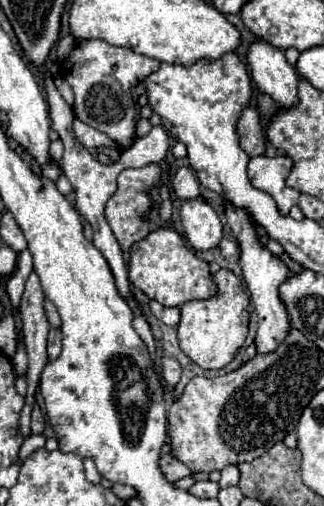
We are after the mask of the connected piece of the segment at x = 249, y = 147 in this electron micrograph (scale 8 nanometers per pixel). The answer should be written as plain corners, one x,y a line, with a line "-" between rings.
256,107
244,109
244,113
242,113
240,121
238,121
238,135
240,135
240,147
250,157
262,155
266,151
266,137
264,137

